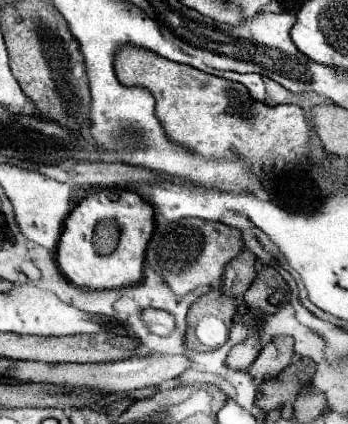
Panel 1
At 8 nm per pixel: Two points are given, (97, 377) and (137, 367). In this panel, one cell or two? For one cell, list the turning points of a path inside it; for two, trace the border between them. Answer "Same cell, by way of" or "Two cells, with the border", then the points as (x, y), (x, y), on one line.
Same cell, by way of (117, 369)

